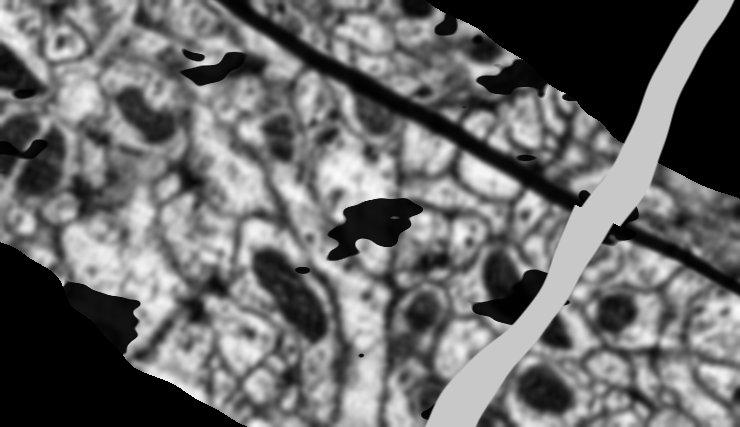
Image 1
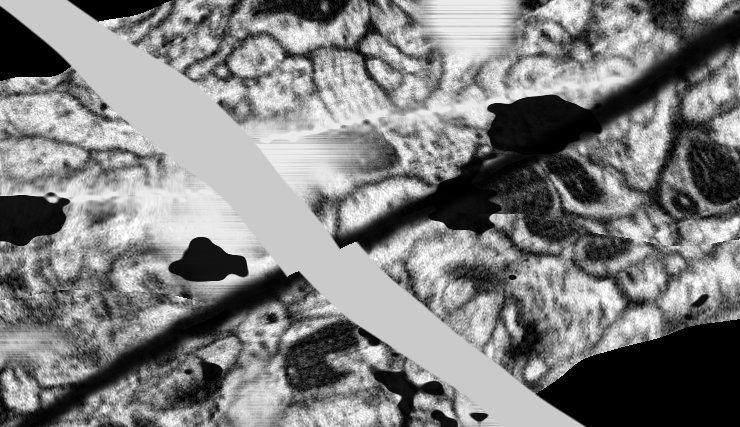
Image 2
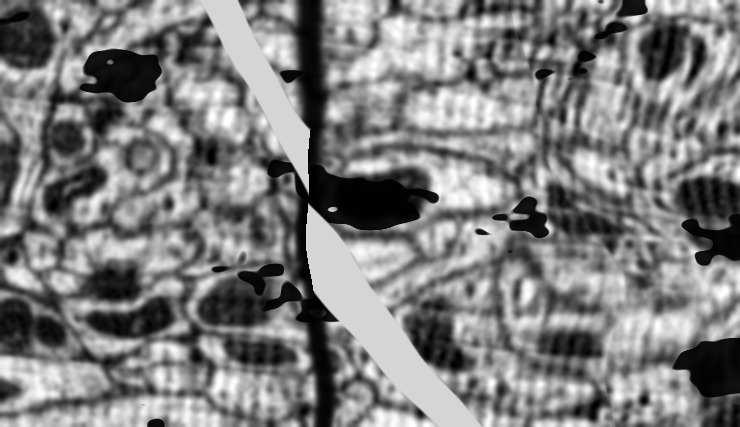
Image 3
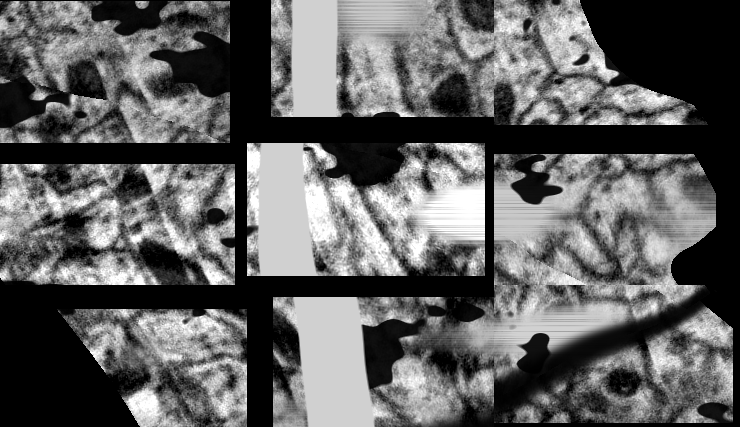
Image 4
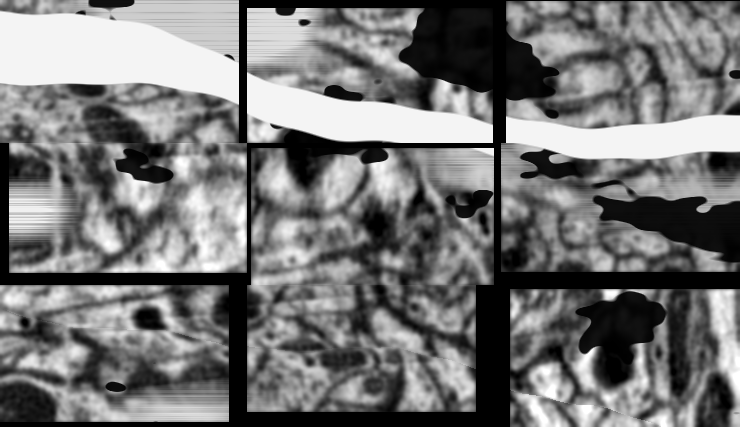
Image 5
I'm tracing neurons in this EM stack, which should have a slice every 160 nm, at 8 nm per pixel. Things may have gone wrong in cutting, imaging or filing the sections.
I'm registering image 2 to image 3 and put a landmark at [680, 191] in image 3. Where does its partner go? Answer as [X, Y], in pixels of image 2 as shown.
[80, 326]

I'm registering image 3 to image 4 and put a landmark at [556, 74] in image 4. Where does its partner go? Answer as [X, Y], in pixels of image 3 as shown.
[378, 406]

